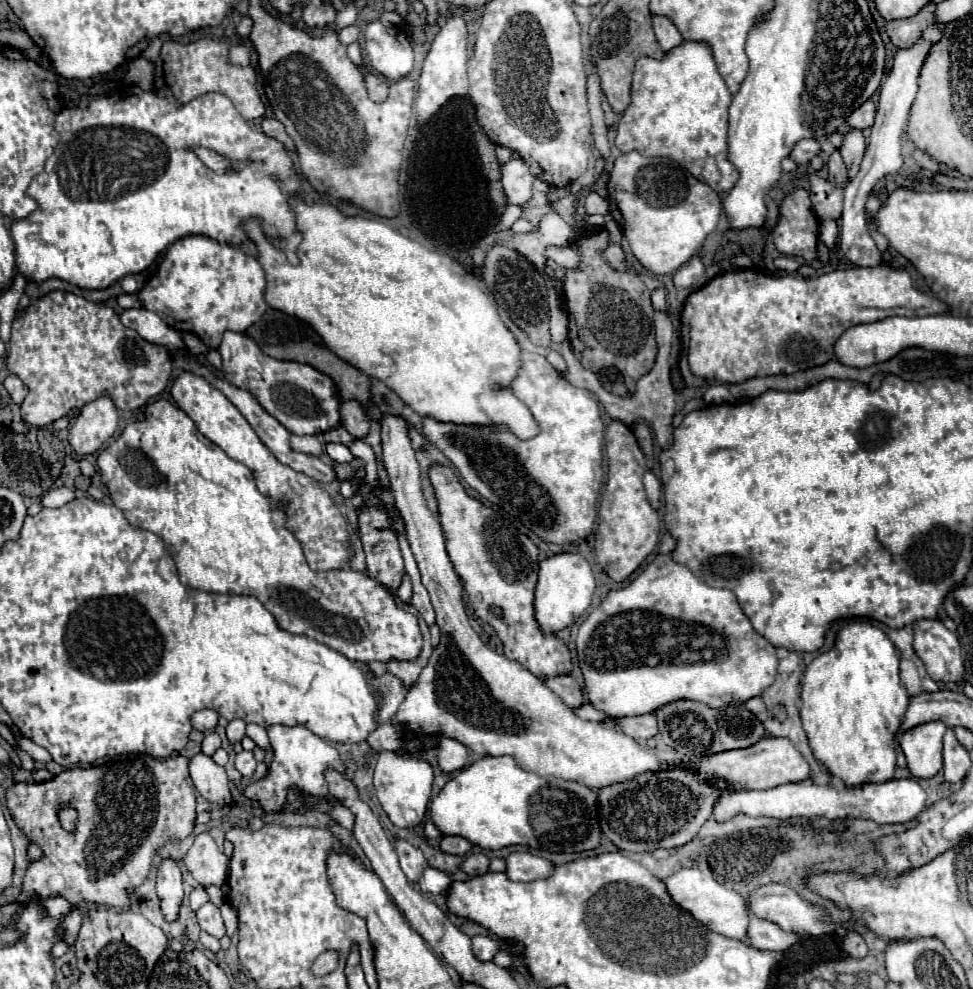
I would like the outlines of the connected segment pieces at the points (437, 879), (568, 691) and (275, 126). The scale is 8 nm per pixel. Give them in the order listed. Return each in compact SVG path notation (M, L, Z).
M427 867L423 871L423 877L419 877L417 881L419 889L421 891L429 891L429 893L447 893L449 885L451 885L451 879L439 871L439 869L433 869L433 867Z
M569 675L545 677L543 683L569 707L579 707L583 703L583 693L573 677L569 677Z
M263 119L261 127L263 127L263 133L265 133L265 135L271 135L271 137L279 139L289 151L295 151L295 143L293 143L293 139L285 133L285 127L283 127L281 121L277 121L277 119Z

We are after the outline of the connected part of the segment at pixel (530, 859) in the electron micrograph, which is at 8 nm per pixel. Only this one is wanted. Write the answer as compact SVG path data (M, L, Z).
M529 851L511 853L507 859L507 875L513 881L535 881L545 879L555 871L555 865L539 855L533 855Z

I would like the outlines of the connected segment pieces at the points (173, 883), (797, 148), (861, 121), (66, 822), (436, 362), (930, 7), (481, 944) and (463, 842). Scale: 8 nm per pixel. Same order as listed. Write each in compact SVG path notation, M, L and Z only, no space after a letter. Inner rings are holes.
M165 859L157 873L157 895L161 899L161 913L165 921L173 923L179 919L179 909L183 903L183 885L181 885L181 871L175 861Z
M803 139L803 141L797 141L789 153L789 157L797 163L797 165L805 165L811 161L813 155L819 153L819 143L815 139Z
M867 99L859 109L855 109L851 113L851 117L847 117L849 125L851 127L857 127L857 129L867 129L873 125L873 119L875 119L875 105L871 99Z
M63 805L63 807L61 807L61 811L59 811L59 821L61 821L61 825L63 825L67 831L73 831L73 829L75 829L75 817L77 817L75 809L71 809L69 805Z
M293 199L291 207L297 213L297 229L303 235L303 241L297 247L299 265L291 265L287 261L285 253L279 251L279 249L275 249L269 243L269 239L261 231L259 219L251 219L245 225L247 235L251 237L251 241L259 249L259 263L263 265L265 277L267 277L265 299L267 299L267 303L273 309L309 323L319 333L319 337L325 341L325 345L331 351L335 351L343 361L347 361L353 367L361 369L369 377L377 377L379 381L383 381L391 391L395 391L403 399L405 405L409 405L421 417L433 417L435 421L455 423L455 425L505 425L519 439L531 439L531 437L535 437L539 433L539 425L531 417L531 411L527 409L527 405L523 405L523 401L519 401L511 393L511 381L517 377L517 373L521 369L521 347L517 343L517 337L511 333L511 329L501 321L499 311L497 311L499 307L482 279L479 279L472 271L465 269L457 259L453 259L453 257L449 257L445 253L439 253L439 251L429 251L427 247L419 245L417 241L411 241L409 237L405 237L399 231L391 229L383 221L365 219L365 217L345 217L345 215L341 215L341 211L337 207L333 207L329 203L307 205L303 199Z
M931 1L915 17L889 21L885 29L895 47L909 49L923 35L923 29L927 29L927 25L933 25L933 23L935 23L935 3Z
M485 935L473 937L473 953L475 953L481 961L491 961L497 951L499 951L497 939L491 939L491 937L485 937Z
M443 837L441 839L441 851L451 855L465 855L471 849L471 843L463 837Z

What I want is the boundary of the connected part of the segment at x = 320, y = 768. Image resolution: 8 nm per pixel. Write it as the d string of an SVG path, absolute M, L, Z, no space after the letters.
M273 725L269 727L269 741L273 747L273 761L267 773L245 789L245 797L255 801L263 813L279 813L287 807L289 789L297 787L303 797L329 797L329 787L325 779L327 769L335 769L345 773L345 763L341 761L339 751L325 739L317 737L305 727L285 727Z

